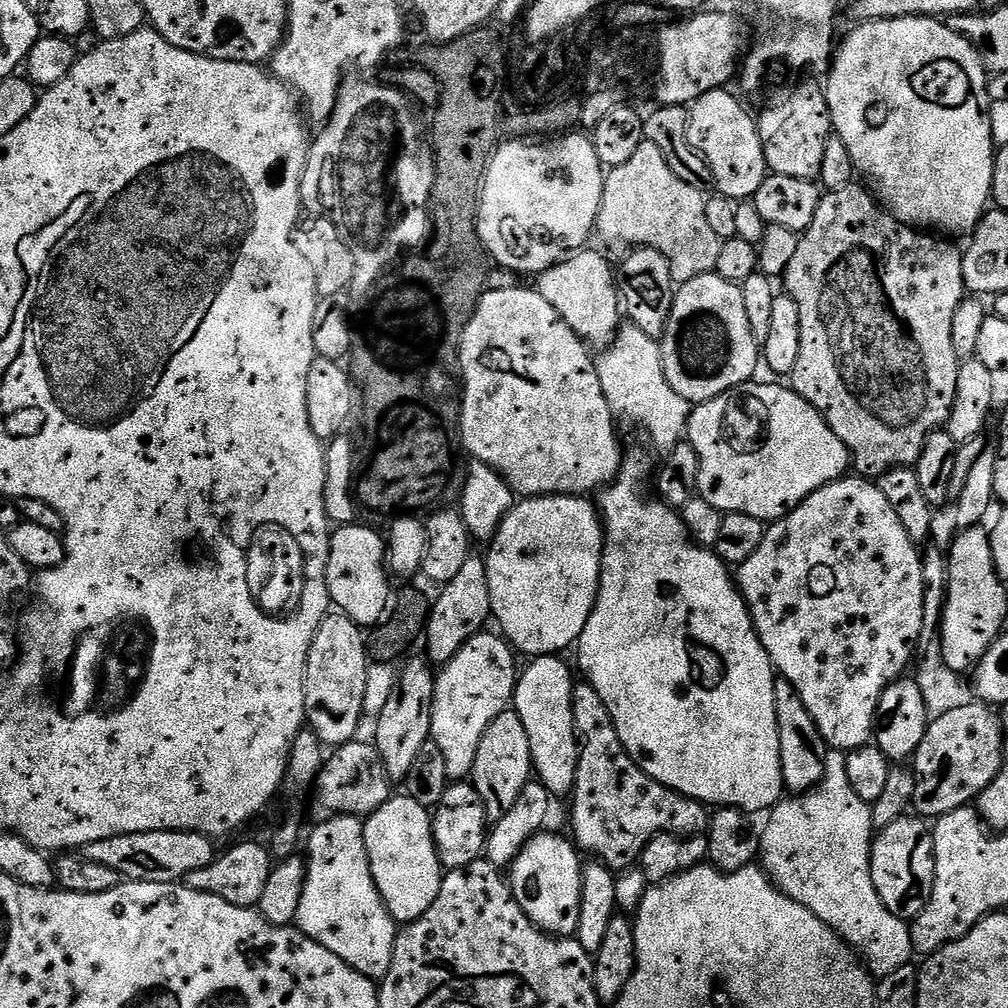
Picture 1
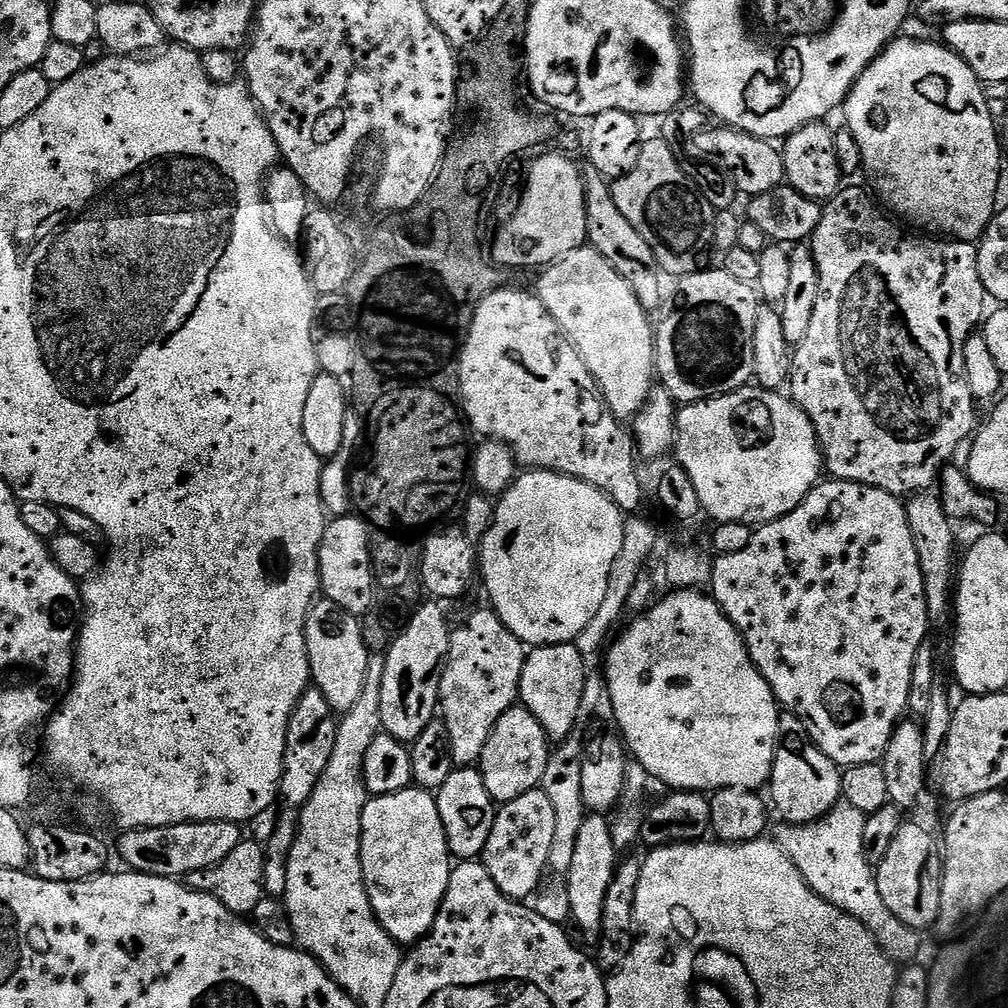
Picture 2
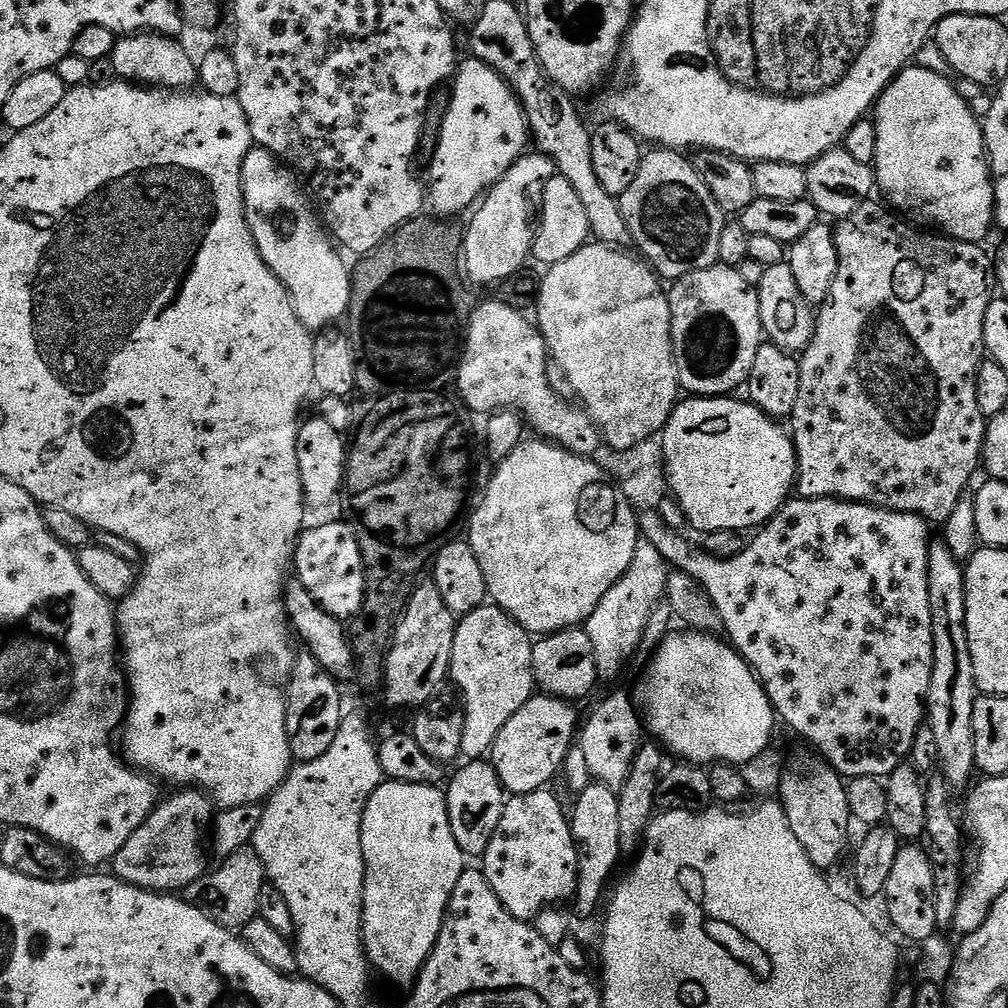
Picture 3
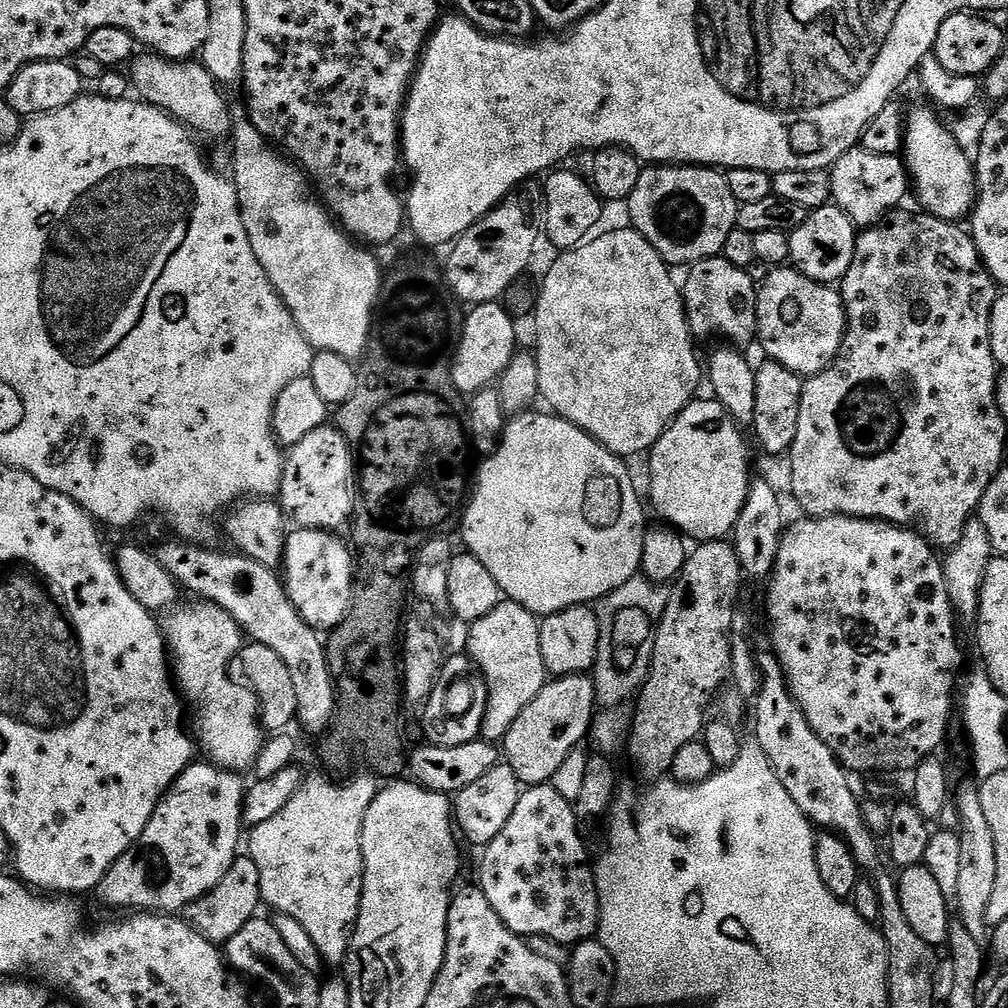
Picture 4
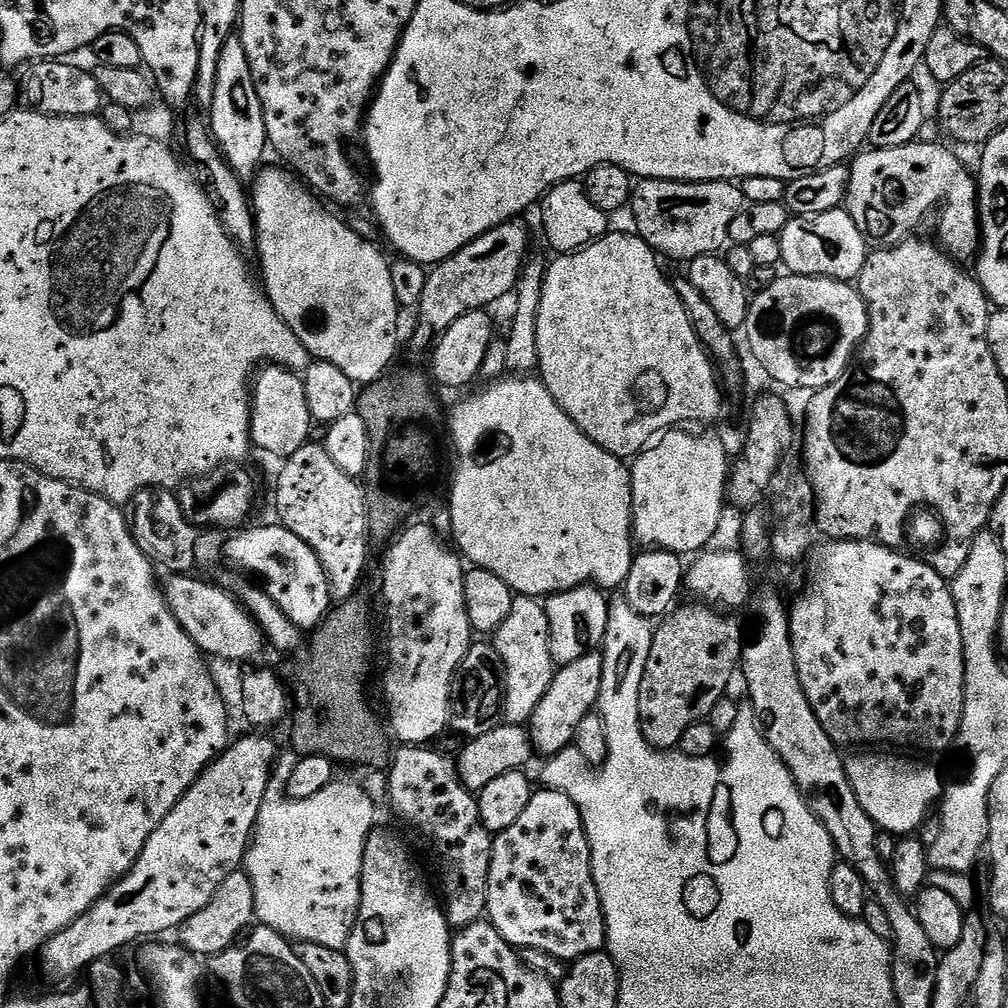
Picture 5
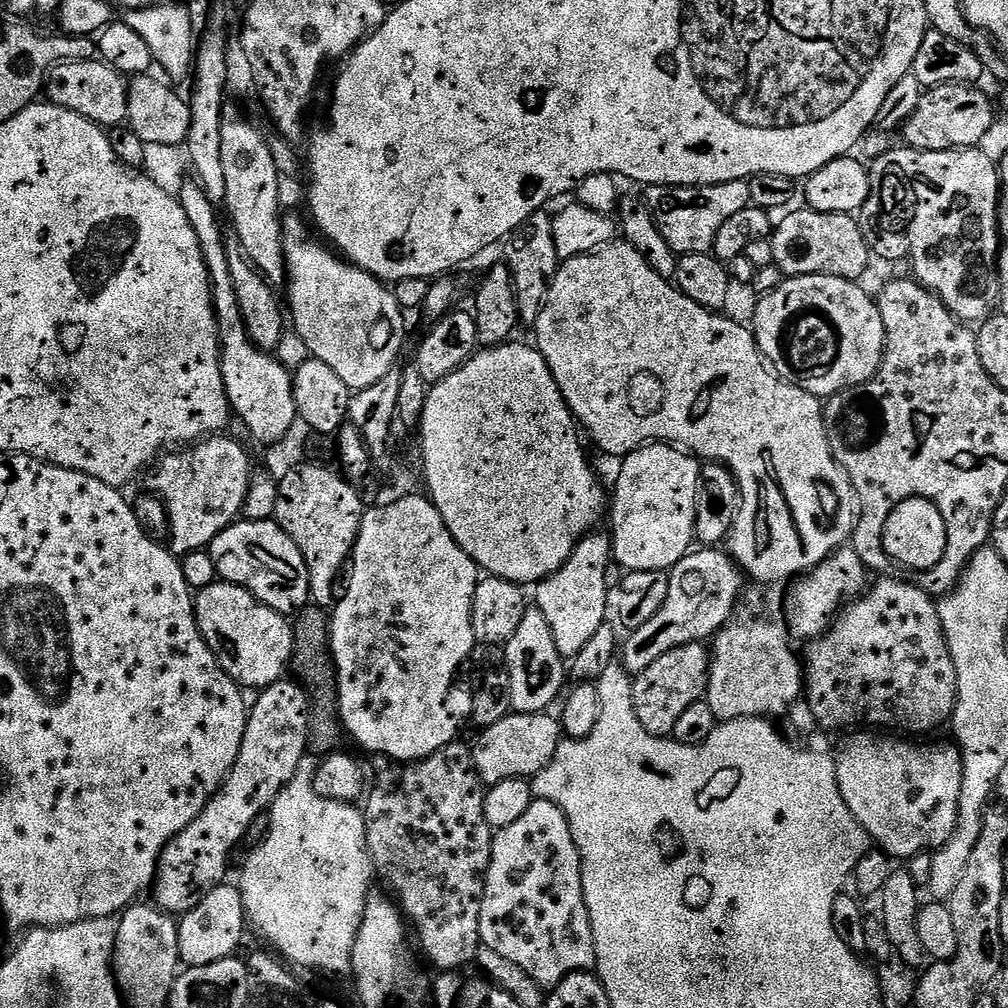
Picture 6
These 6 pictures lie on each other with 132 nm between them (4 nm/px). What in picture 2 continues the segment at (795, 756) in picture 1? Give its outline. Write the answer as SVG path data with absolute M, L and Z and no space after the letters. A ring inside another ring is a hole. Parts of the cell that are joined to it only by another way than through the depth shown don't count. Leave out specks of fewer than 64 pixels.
M781 711L778 734L780 735L780 743L776 746L770 781L770 789L772 788L771 807L774 809L775 815L777 812L781 816L781 821L784 824L809 824L815 820L820 820L835 804L841 803L842 769L839 764L826 758L826 754L822 754L822 750L818 750L818 746L813 744L810 738L808 728L802 722L802 718L798 718L793 712Z

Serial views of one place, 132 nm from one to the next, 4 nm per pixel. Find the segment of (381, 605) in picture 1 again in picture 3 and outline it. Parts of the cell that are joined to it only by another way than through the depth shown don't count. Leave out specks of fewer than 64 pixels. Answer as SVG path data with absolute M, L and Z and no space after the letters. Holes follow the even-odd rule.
M320 524L317 528L310 528L301 531L296 542L295 579L300 580L325 611L341 622L348 622L351 616L356 616L363 610L366 593L369 591L369 573L366 571L366 560L364 564L360 540L348 524Z

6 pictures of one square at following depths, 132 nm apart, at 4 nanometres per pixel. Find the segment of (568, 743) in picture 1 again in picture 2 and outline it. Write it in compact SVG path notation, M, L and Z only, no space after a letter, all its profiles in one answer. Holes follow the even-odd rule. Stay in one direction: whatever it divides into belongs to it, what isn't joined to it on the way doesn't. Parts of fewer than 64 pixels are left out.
M575 643L545 644L536 646L525 655L520 679L519 703L542 722L542 730L546 730L549 741L561 742L578 728L579 703L584 689L585 653Z

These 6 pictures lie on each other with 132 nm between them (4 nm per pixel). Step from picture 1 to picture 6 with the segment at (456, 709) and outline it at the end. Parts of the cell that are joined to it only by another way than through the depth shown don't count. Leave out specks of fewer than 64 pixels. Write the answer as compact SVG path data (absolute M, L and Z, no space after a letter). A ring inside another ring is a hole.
M535 606L525 607L518 628L508 639L503 649L510 682L511 711L547 713L552 703L561 699L565 691L564 672L566 676L565 657L558 654L558 646L554 646L554 634L550 634L550 626L546 622L546 614Z

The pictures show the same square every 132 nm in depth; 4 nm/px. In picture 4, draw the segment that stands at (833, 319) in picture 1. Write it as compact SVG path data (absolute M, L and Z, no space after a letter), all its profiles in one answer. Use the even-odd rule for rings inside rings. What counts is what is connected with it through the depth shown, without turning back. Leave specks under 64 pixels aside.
M920 214L920 217L895 216L893 215L891 218L885 219L883 222L871 228L863 229L857 235L852 265L848 273L844 275L842 281L842 299L844 302L846 327L844 329L844 340L840 343L840 352L837 353L835 360L832 361L832 364L827 370L819 372L816 376L807 377L803 381L804 389L802 390L800 409L798 410L798 432L794 434L794 442L790 449L790 457L792 456L792 496L796 499L797 506L804 511L801 513L807 514L809 517L853 516L854 518L862 518L863 520L884 520L888 524L911 526L932 545L933 549L941 550L940 548L944 548L943 550L948 550L960 540L960 535L966 526L966 522L973 519L974 513L979 507L980 498L986 486L994 479L997 472L1000 471L1002 465L1005 463L1004 440L1000 437L1002 417L996 408L996 377L998 375L998 365L992 353L992 347L990 346L990 330L988 329L992 307L998 295L998 288L993 281L992 275L985 270L984 263L980 261L976 243L972 241L971 235L965 229L964 232L960 229L961 225L959 223L950 220L939 220L938 217L927 214Z

